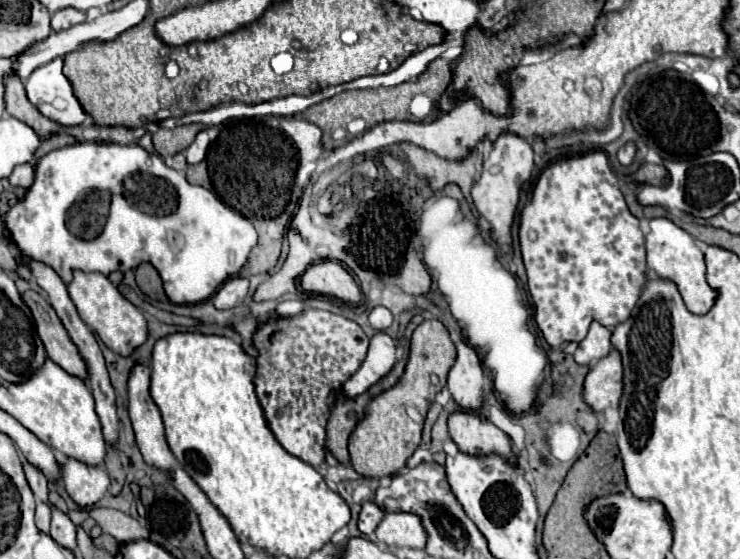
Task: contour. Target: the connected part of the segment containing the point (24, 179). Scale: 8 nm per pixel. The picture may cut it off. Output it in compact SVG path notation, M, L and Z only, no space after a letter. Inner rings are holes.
M23 164L23 166L17 166L13 170L13 174L9 176L9 182L11 186L19 186L19 188L29 188L35 180L35 168L33 164Z

